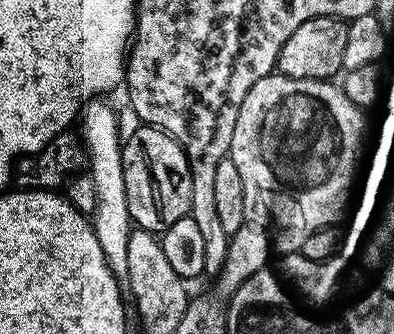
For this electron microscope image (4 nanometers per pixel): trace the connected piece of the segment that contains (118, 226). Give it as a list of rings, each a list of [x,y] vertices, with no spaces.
[[[91,100],[82,107],[82,113],[80,115],[80,126],[82,122],[82,134],[80,133],[81,141],[84,143],[84,154],[88,159],[88,166],[90,162],[90,171],[88,171],[88,177],[90,183],[94,185],[94,191],[96,192],[96,208],[94,209],[94,213],[92,215],[92,225],[94,231],[96,232],[96,240],[100,240],[100,248],[104,251],[104,258],[108,260],[108,266],[112,268],[112,272],[115,274],[117,278],[120,280],[128,279],[128,240],[130,239],[130,232],[132,229],[132,223],[130,221],[130,213],[128,212],[128,196],[124,192],[124,164],[122,163],[122,143],[123,139],[118,138],[118,118],[114,115],[114,110],[109,106],[108,103],[102,102],[106,100]]]

